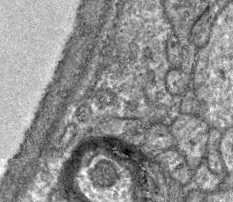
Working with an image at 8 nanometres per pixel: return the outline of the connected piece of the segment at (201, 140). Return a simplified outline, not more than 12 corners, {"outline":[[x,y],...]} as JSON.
{"outline":[[174,113],[175,148],[194,171],[205,159],[209,125]]}

